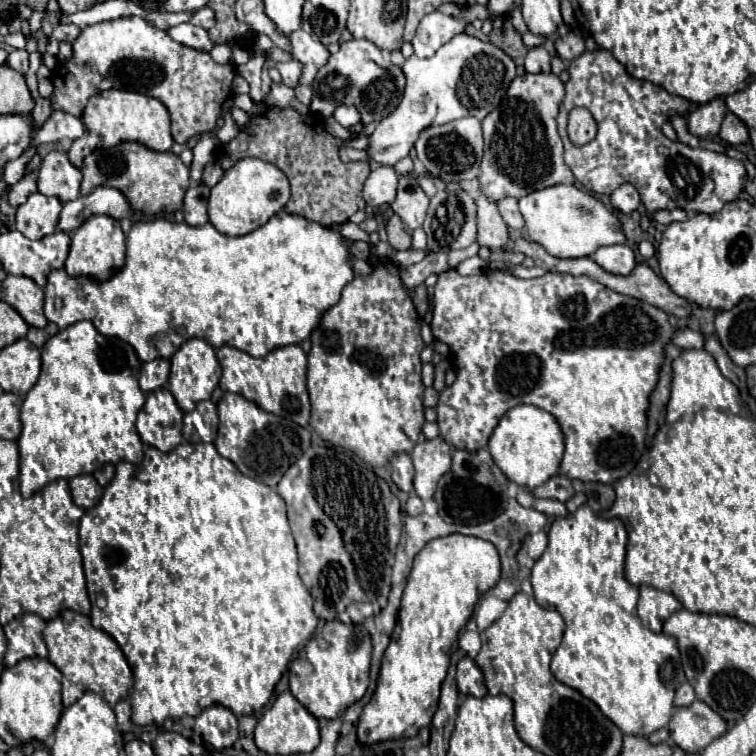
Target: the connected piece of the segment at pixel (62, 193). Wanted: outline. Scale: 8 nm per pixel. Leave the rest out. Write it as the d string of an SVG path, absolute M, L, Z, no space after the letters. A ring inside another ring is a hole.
M50 152L38 170L38 192L44 196L54 196L60 202L78 198L82 172L70 164L66 154Z

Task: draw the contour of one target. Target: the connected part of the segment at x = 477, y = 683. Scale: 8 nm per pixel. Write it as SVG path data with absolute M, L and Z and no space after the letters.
M464 656L458 662L456 682L458 682L458 690L462 694L466 694L466 696L482 698L482 696L488 694L486 682L484 682L484 674L482 674L482 670L476 666L476 662L470 656Z

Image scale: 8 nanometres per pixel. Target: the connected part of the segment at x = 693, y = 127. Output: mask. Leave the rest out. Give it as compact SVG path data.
M720 98L698 106L688 116L688 122L686 122L688 132L698 138L714 138L720 130L724 112L726 112L726 104Z

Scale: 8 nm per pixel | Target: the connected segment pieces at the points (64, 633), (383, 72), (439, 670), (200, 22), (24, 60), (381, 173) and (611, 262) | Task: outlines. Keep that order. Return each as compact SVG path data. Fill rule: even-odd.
M62 610L44 628L44 642L48 646L48 660L62 672L61 697L63 706L70 706L84 692L96 692L110 706L126 698L132 688L132 670L116 644L116 640L90 624L90 618L74 610ZM68 678L68 680L66 680Z
M350 40L344 42L340 50L330 56L328 64L320 68L314 80L314 98L310 110L322 118L330 118L338 106L352 104L362 114L362 124L380 122L392 114L402 100L404 82L404 72L390 62L390 54L386 50L380 50L370 40Z
M450 534L424 546L414 558L402 594L398 624L382 658L378 688L360 714L356 728L360 744L412 738L420 728L430 726L450 664L450 646L456 642L460 628L470 620L480 592L488 592L498 580L500 558L492 542Z
M202 8L202 10L196 10L196 12L194 12L194 16L192 16L190 22L192 22L194 26L202 26L202 28L210 30L216 20L214 20L214 12L212 12L210 8Z
M12 50L6 64L12 66L14 70L18 70L20 74L26 74L28 72L28 52L26 50Z
M380 166L372 170L364 182L366 204L370 204L372 208L392 204L396 198L396 186L398 186L398 174L392 166Z
M626 244L620 246L603 246L592 256L594 262L598 262L606 272L612 274L630 274L636 266L636 256L632 256L632 248Z

